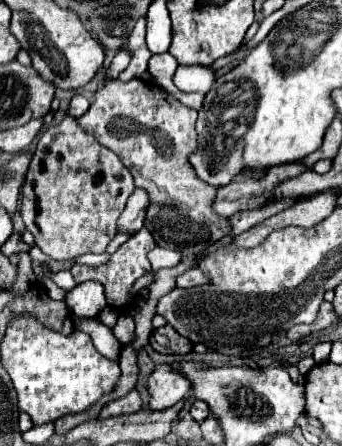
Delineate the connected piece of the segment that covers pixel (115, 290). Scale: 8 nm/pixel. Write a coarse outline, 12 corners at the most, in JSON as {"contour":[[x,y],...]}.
{"contour":[[133,234],[105,264],[73,264],[77,284],[99,282],[107,304],[129,308],[131,286],[151,272],[155,240]]}

